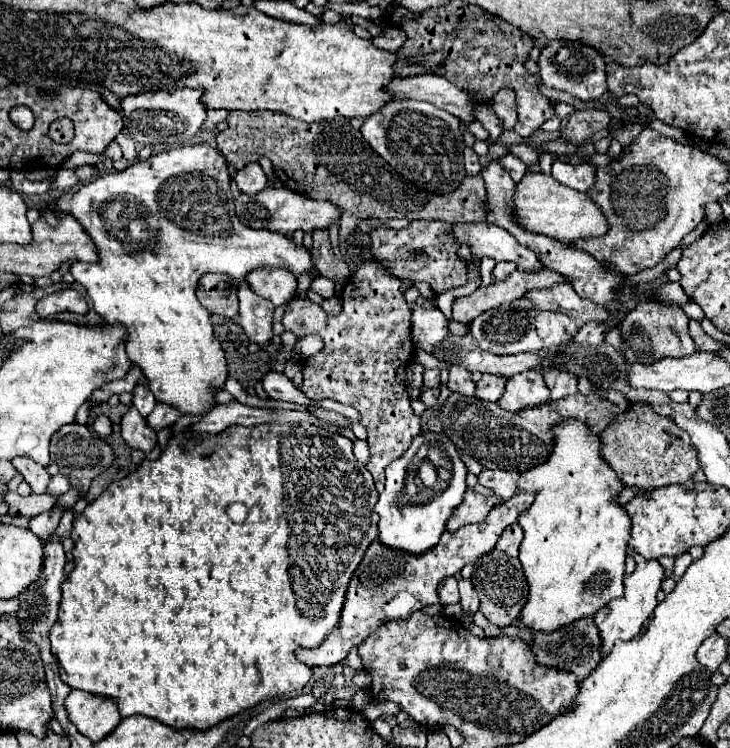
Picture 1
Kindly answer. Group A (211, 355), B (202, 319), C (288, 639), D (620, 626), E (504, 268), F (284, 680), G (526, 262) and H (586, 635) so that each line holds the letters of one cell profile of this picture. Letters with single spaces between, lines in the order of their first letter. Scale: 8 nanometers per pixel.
A B
C F
D
E
G
H

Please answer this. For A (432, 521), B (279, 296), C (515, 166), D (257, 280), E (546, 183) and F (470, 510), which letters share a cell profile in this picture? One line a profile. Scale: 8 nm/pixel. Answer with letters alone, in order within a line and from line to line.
A
B D
C
E
F

